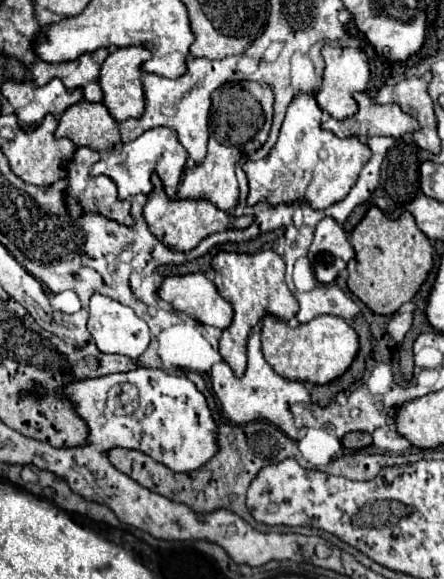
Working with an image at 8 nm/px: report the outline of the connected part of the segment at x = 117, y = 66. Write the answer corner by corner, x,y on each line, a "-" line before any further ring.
127,46
127,48
117,48
115,52
109,54
109,58
105,60
103,68
101,68
101,88
103,88
103,104
109,108
111,116
117,122
123,122
127,118
139,118
143,114
145,108
145,92
143,92
143,84
141,84
141,64
149,60
149,50
145,46

